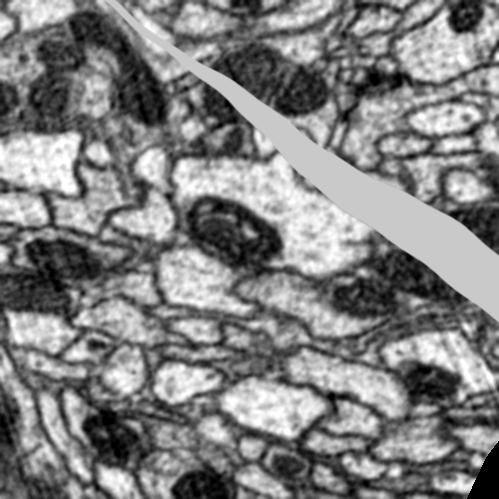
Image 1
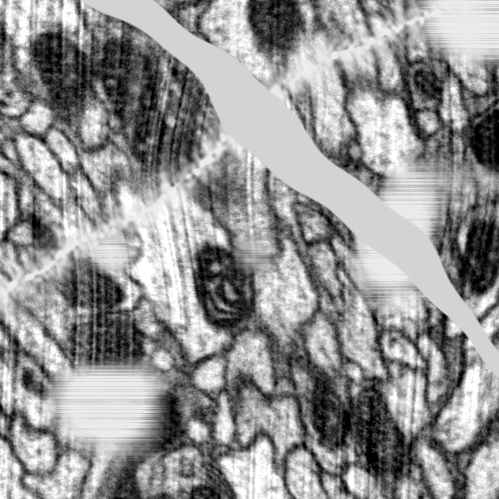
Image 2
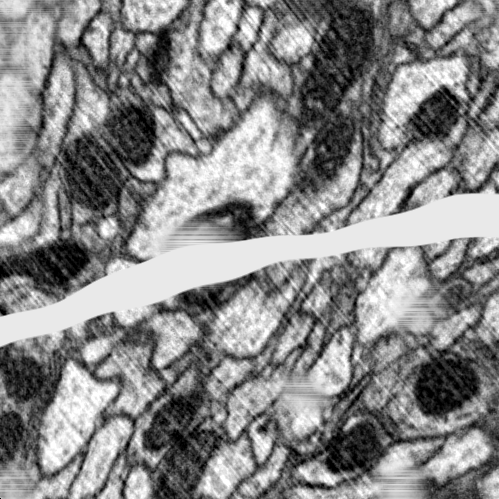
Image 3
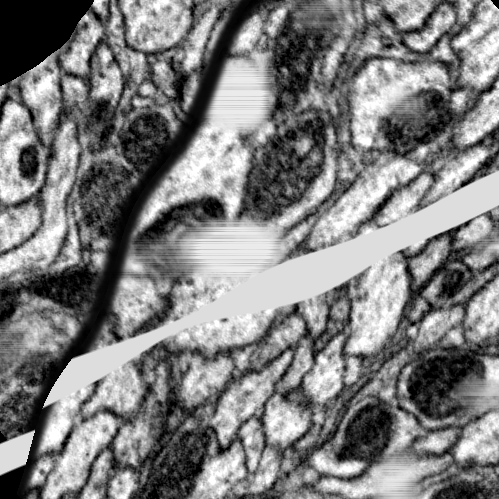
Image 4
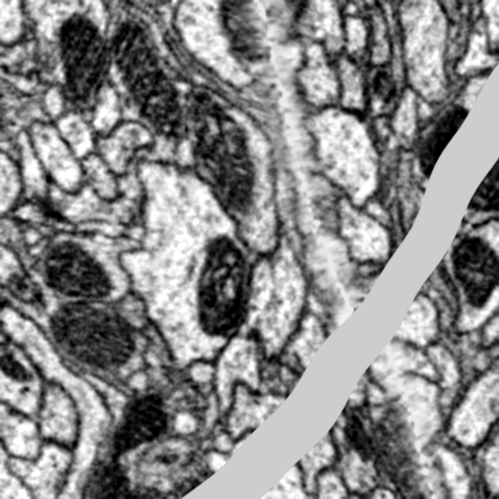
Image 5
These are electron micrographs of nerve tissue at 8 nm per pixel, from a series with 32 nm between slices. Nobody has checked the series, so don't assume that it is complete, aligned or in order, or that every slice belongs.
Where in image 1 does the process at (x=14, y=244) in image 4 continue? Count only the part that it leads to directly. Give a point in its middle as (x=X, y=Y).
(x=193, y=19)

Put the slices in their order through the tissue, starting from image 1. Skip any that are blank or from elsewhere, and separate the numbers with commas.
1, 3, 2, 5, 4

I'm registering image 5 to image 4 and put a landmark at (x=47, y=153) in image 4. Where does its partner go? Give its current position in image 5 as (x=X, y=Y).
(x=16, y=349)

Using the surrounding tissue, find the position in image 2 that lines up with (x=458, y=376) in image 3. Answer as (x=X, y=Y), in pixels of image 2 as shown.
(x=498, y=125)

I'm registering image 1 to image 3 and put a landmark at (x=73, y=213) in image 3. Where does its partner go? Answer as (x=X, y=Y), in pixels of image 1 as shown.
(x=191, y=87)

